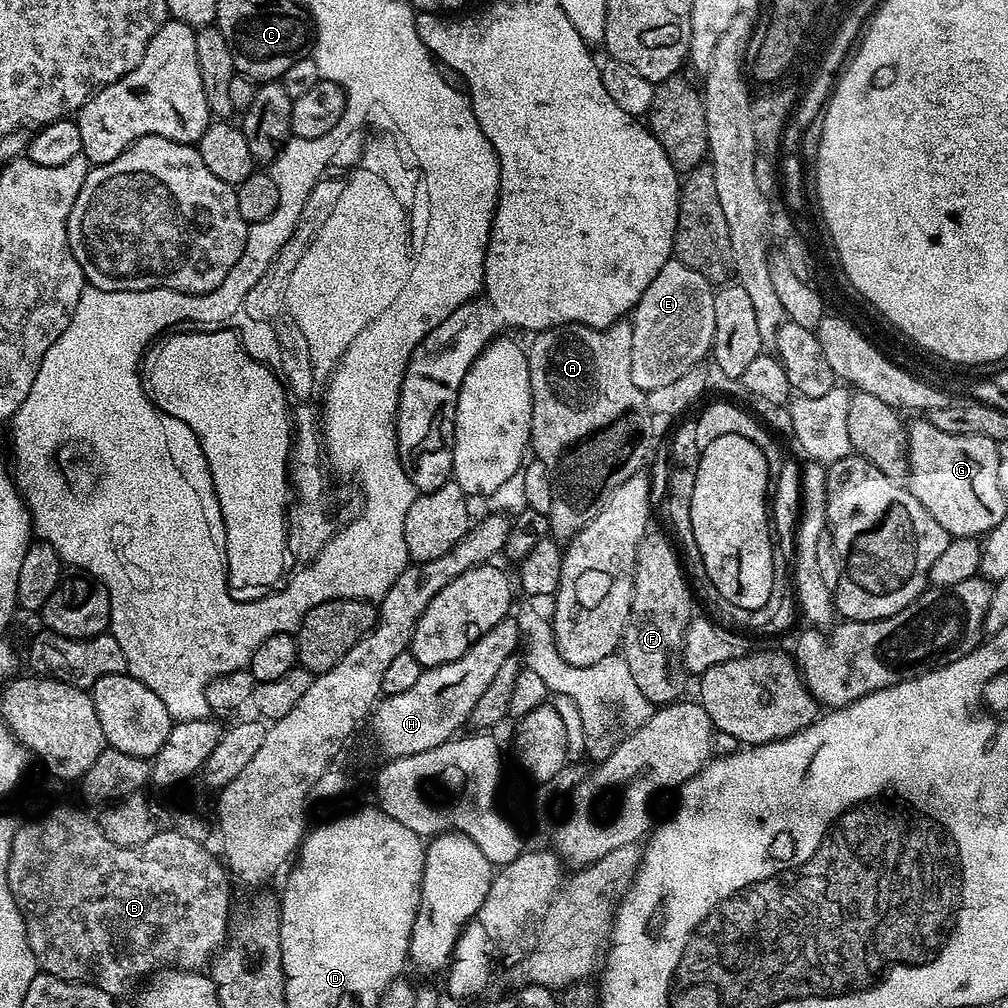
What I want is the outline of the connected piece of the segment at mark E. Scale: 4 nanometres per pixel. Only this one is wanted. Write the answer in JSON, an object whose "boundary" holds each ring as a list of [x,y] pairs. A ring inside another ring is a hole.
{"boundary":[[[670,259],[662,270],[658,270],[654,282],[646,286],[642,298],[631,313],[632,321],[632,357],[630,358],[630,378],[634,378],[634,386],[645,393],[657,386],[667,386],[670,382],[682,378],[692,368],[701,367],[711,353],[714,342],[714,298],[716,293],[712,281],[702,278],[698,270],[690,270],[678,259]]]}

